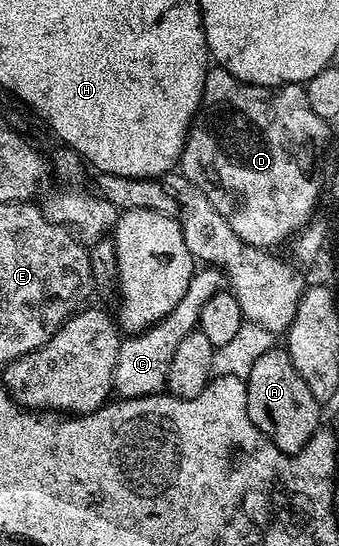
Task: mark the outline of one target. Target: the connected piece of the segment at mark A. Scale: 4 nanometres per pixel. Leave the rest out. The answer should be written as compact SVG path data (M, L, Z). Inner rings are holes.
M285 348L270 349L260 359L256 359L252 371L245 377L246 406L252 423L282 453L299 453L312 439L314 432L320 427L318 409L320 403L308 391L308 383L300 379L296 367Z

